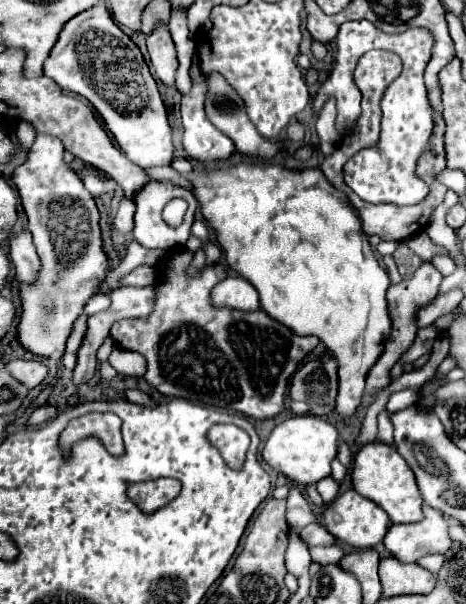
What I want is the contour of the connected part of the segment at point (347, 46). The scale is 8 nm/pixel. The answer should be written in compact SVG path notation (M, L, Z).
M357 20L357 22L345 22L341 26L341 32L337 34L337 58L335 58L335 68L331 70L331 76L325 80L323 88L319 90L315 98L315 112L321 110L325 104L327 96L337 98L337 120L335 126L341 134L349 132L359 118L359 104L361 96L359 89L353 82L353 70L357 60L369 52L369 50L391 50L403 60L403 72L397 77L396 83L390 85L381 100L381 136L379 142L359 150L345 166L345 182L347 186L365 202L371 204L395 204L395 206L411 206L423 200L429 192L427 184L419 178L415 178L415 162L423 154L423 150L429 146L429 136L433 130L433 110L427 100L425 92L425 82L423 82L423 72L427 66L427 60L431 58L431 46L433 46L433 36L425 32L425 28L411 28L403 34L385 34L379 28L375 28L367 20Z

